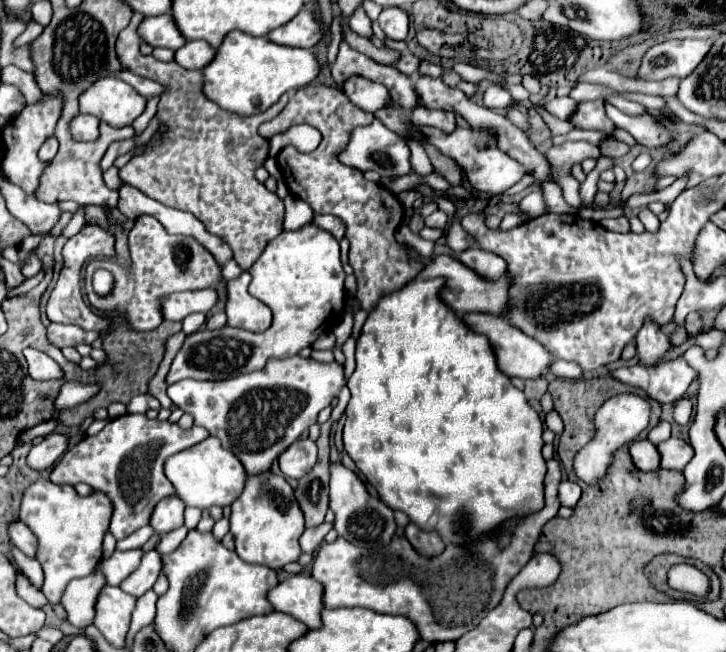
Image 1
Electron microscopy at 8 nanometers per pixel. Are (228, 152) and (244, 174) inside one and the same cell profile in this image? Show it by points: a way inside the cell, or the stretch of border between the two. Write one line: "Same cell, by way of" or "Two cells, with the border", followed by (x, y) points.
Same cell, by way of (237, 163)

